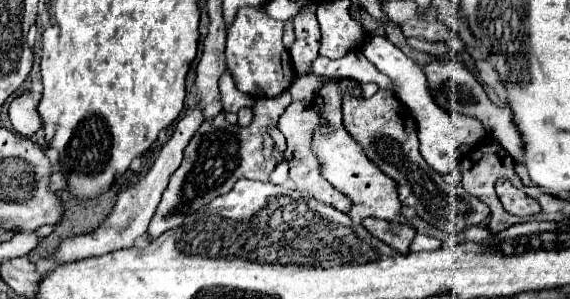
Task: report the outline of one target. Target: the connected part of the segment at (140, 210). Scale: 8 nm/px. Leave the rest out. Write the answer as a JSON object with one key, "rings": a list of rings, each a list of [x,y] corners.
{"rings":[[[199,105],[191,107],[183,119],[177,121],[175,125],[175,131],[173,131],[173,137],[163,145],[155,165],[151,167],[151,171],[137,183],[133,185],[131,189],[119,193],[119,199],[111,211],[111,215],[105,219],[105,223],[95,229],[93,233],[87,233],[87,235],[77,235],[73,239],[65,239],[59,249],[55,251],[53,259],[57,263],[67,263],[67,261],[75,261],[75,259],[85,259],[85,257],[97,257],[97,255],[105,255],[105,253],[111,253],[111,251],[117,251],[117,249],[125,249],[125,247],[131,247],[135,243],[137,237],[141,237],[147,227],[149,227],[149,221],[161,201],[161,195],[163,191],[167,189],[169,185],[169,179],[173,175],[173,171],[179,167],[181,159],[183,159],[183,149],[187,147],[189,139],[193,137],[193,133],[199,129],[199,125],[205,121],[205,115],[203,115],[203,109]]]}

